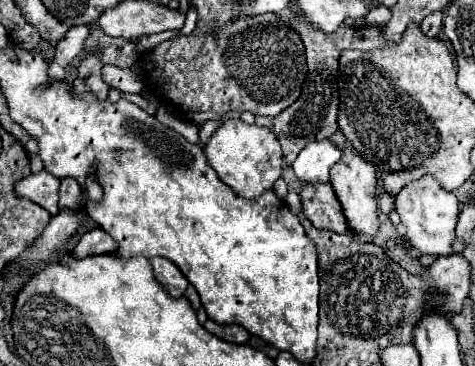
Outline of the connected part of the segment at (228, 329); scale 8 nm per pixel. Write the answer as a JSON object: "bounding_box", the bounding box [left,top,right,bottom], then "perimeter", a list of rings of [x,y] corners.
{"bounding_box":[205,319,249,343],"perimeter":[[[209,319],[205,323],[205,329],[209,333],[217,335],[219,339],[225,339],[225,341],[231,341],[231,343],[247,343],[247,339],[249,339],[249,333],[241,325],[219,325],[219,323]]]}

